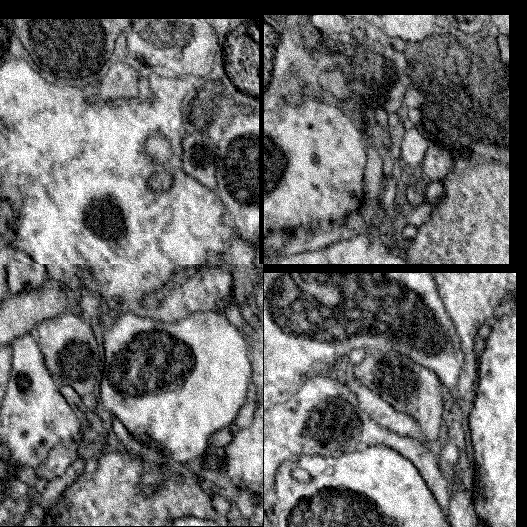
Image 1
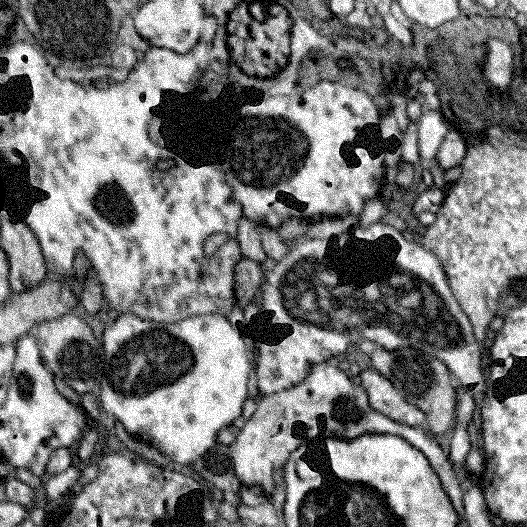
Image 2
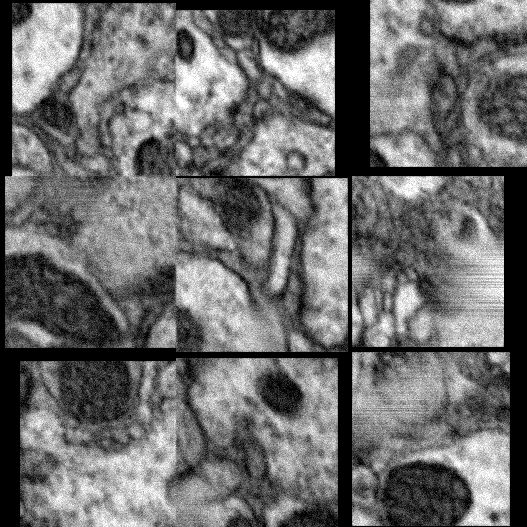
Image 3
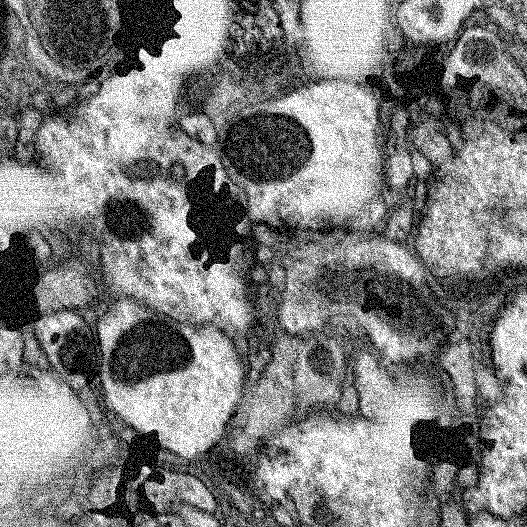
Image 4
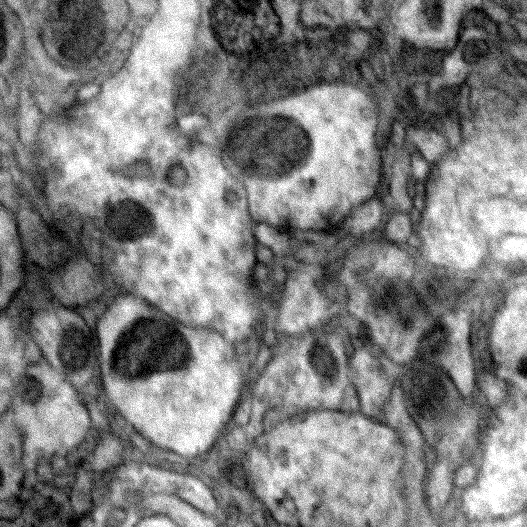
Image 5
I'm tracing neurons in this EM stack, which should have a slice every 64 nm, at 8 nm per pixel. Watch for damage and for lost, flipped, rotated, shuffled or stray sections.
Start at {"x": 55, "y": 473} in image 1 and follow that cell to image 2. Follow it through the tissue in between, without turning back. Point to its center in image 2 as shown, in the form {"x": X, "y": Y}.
{"x": 62, "y": 458}

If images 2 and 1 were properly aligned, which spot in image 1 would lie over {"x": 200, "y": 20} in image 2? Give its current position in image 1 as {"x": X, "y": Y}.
{"x": 195, "y": 38}

